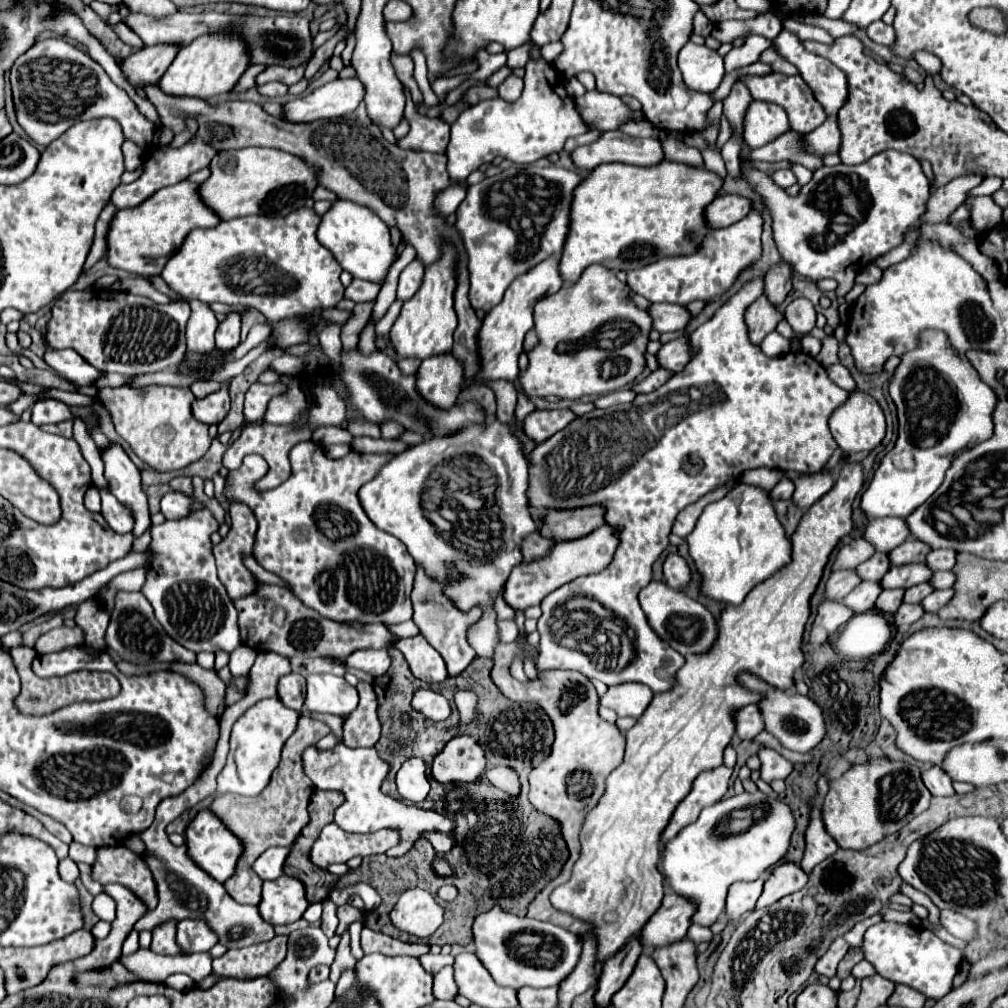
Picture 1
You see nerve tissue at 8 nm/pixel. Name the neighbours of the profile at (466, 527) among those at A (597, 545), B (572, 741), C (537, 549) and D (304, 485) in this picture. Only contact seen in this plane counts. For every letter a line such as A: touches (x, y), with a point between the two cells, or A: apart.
A: touches (511, 572)
B: touches (495, 650)
C: touches (523, 542)
D: touches (375, 524)

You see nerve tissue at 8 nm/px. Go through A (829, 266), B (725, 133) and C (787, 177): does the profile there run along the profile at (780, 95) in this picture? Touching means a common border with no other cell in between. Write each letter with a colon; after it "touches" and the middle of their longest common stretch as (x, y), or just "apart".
A: touches (747, 89)
B: apart
C: apart

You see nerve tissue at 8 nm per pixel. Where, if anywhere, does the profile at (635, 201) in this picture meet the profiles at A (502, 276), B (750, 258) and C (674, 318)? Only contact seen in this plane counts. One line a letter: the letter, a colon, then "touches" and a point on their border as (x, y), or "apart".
A: touches (568, 215)
B: touches (671, 255)
C: apart

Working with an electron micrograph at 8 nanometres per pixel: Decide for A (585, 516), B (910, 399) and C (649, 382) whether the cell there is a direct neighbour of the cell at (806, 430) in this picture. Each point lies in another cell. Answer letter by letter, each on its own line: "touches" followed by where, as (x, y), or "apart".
A: touches (580, 507)
B: apart
C: touches (655, 389)

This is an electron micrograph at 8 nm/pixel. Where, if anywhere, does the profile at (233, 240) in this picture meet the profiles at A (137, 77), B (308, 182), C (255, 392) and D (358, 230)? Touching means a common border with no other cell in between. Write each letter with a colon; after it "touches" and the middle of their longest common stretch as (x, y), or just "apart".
A: apart
B: touches (264, 215)
C: apart
D: touches (327, 247)

